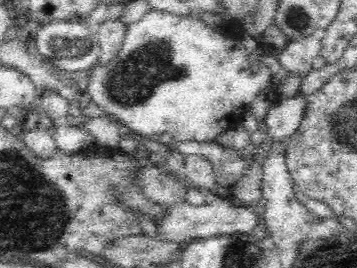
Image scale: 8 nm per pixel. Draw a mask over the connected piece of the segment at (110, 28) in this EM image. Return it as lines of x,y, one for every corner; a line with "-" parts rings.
118,18
101,23
97,32
100,43
100,59
97,65
107,68
118,57
117,53
123,47
127,26

